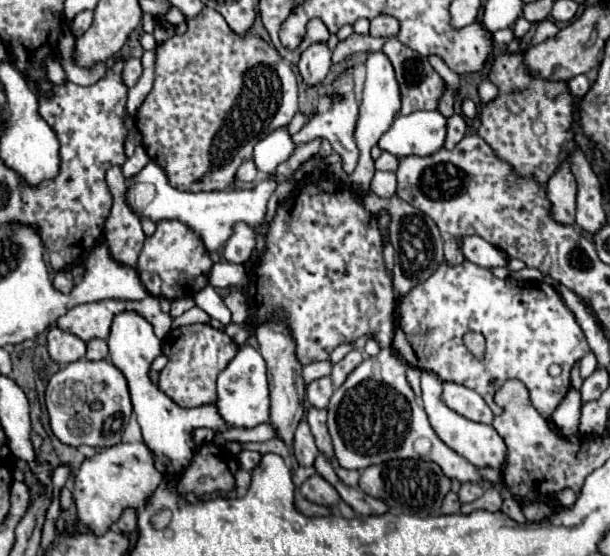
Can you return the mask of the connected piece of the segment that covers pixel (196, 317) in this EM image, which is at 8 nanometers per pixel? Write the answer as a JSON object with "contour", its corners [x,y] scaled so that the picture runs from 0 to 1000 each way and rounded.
{"contour":[[[318,550],[295,570],[284,574],[282,592],[320,581],[341,581],[343,577],[344,568],[331,556],[325,554],[325,550]]]}

